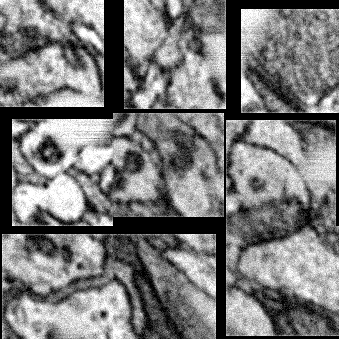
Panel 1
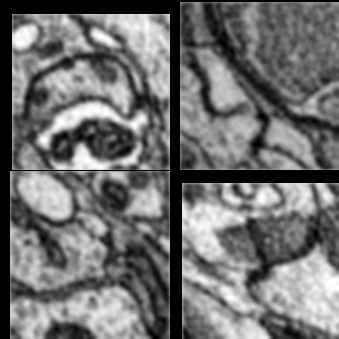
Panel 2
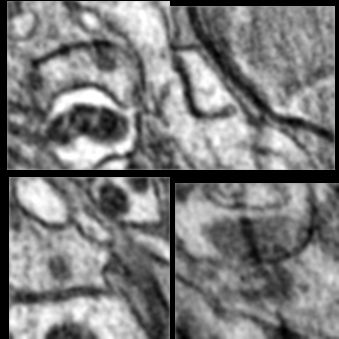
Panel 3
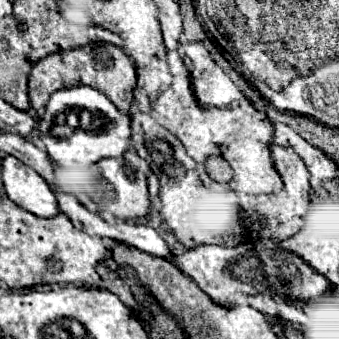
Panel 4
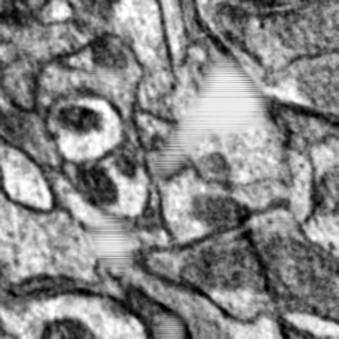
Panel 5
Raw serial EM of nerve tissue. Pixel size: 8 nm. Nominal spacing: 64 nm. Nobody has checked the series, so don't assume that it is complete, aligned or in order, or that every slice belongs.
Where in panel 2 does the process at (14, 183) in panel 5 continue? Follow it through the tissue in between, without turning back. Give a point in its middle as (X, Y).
(45, 195)

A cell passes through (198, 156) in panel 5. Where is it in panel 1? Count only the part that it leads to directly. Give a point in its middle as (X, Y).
(193, 89)

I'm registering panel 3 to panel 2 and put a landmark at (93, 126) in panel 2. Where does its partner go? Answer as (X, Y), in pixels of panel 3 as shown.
(88, 113)

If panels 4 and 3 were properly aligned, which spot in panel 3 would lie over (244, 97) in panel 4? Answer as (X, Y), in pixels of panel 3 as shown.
(240, 102)

